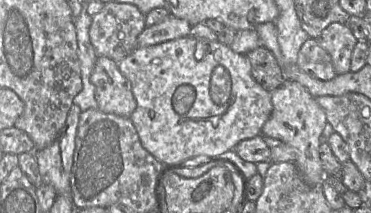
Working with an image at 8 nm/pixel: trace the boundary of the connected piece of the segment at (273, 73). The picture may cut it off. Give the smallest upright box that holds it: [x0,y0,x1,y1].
[246,45,284,92]

